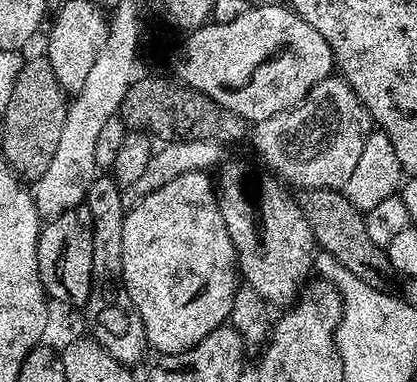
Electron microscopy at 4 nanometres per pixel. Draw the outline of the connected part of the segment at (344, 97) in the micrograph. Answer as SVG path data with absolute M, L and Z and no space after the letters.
M339 75L332 78L324 76L307 92L307 96L297 106L282 111L270 119L257 123L252 130L251 142L259 156L274 170L285 183L292 183L299 189L326 187L341 189L345 187L362 154L363 146L371 125L368 110L365 109L357 94L348 82Z

